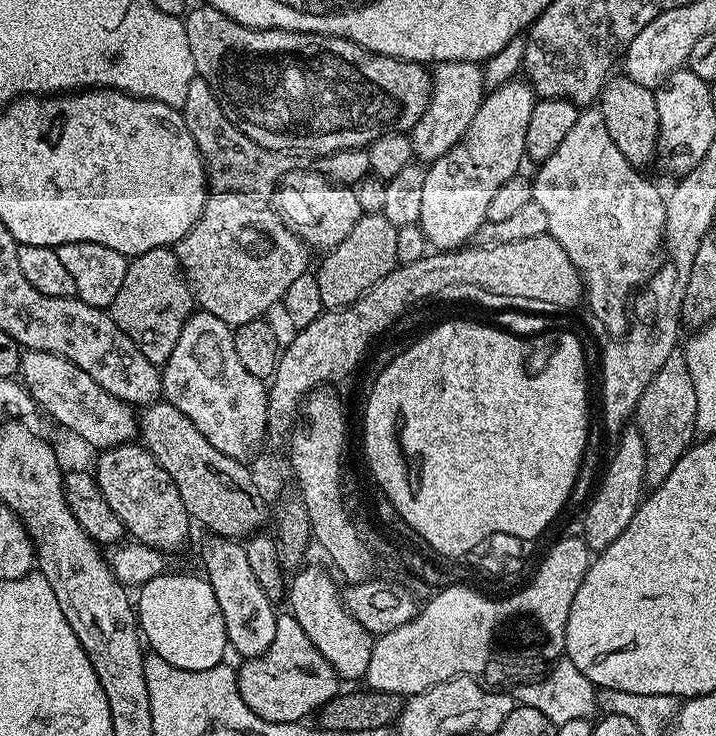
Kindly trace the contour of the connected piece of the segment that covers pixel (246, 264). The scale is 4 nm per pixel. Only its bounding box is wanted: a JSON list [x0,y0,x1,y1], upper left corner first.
[174,192,310,326]

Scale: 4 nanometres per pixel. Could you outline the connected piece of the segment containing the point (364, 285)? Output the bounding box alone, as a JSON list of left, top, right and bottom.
[315,215,397,309]

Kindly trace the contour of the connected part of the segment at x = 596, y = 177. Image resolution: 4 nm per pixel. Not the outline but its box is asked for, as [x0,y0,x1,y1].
[532,106,668,338]

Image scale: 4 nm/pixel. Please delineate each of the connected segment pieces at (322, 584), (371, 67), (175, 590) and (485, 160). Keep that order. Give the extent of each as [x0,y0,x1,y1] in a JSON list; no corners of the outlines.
[[286,567,374,681],[183,2,432,158],[134,574,229,670],[419,78,538,250]]

